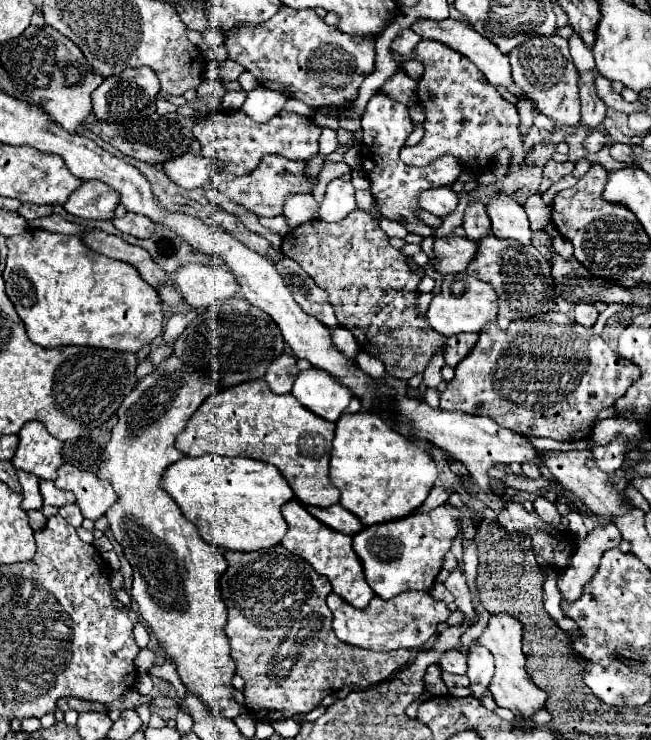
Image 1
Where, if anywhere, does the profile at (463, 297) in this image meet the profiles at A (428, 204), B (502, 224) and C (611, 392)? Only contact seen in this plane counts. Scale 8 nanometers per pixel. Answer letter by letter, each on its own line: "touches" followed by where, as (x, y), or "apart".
A: apart
B: apart
C: touches (485, 326)

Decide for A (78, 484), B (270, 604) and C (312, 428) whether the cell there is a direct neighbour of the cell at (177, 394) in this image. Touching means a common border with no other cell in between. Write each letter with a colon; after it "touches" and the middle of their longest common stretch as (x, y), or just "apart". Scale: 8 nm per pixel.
A: touches (112, 488)
B: touches (226, 613)
C: touches (187, 422)

